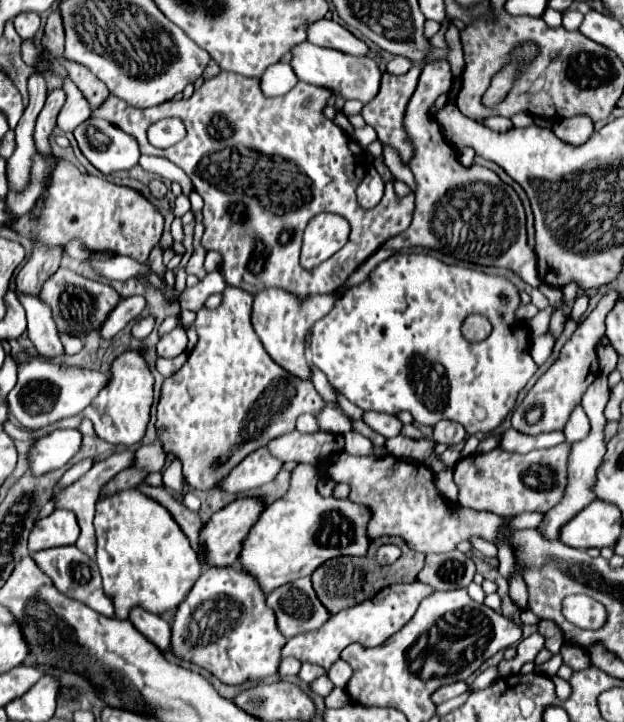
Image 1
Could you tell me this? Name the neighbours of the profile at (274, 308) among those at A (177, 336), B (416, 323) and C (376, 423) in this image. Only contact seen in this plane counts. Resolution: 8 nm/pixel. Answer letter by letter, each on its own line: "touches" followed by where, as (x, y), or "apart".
A: apart
B: touches (312, 325)
C: apart

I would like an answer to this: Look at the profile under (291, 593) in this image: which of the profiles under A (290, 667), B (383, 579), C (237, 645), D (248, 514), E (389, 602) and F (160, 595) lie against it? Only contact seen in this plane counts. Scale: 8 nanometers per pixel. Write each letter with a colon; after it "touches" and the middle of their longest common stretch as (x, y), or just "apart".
A: apart
B: touches (318, 597)
C: touches (275, 616)
D: apart
E: touches (310, 631)
F: apart

